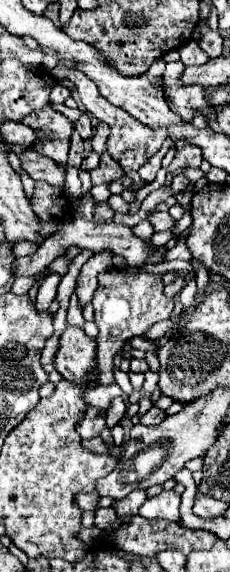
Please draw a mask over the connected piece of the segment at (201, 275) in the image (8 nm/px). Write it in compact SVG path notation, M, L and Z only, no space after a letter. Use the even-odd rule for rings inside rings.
M192 261L192 265L194 265L194 269L196 269L196 281L198 281L198 291L196 291L196 295L204 295L206 287L208 287L208 283L210 283L208 271L206 271L204 265L198 263L198 261Z

